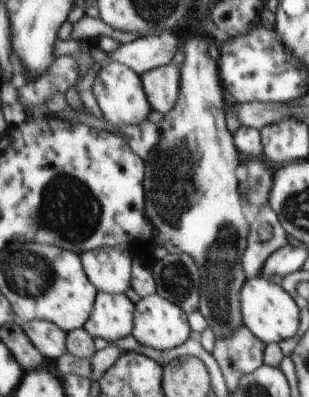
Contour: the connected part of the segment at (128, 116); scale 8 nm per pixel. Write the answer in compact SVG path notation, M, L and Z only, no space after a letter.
M111 62L97 72L93 95L103 113L103 117L116 126L134 126L146 122L151 114L151 104L147 102L147 96L143 92L140 76L131 68L127 68L119 62Z

